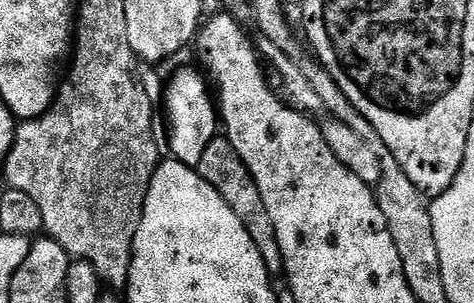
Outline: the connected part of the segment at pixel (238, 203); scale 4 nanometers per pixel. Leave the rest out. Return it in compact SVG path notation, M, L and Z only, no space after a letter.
M218 135L211 141L204 151L204 156L202 156L197 171L203 180L213 185L218 193L222 194L222 199L234 210L238 219L242 221L242 225L246 226L246 231L252 236L254 245L258 247L259 253L262 254L262 261L266 265L269 275L273 277L281 276L284 272L284 258L282 257L281 246L278 245L274 223L266 210L257 182L254 181L253 175L238 155L238 151L228 141L227 136Z

